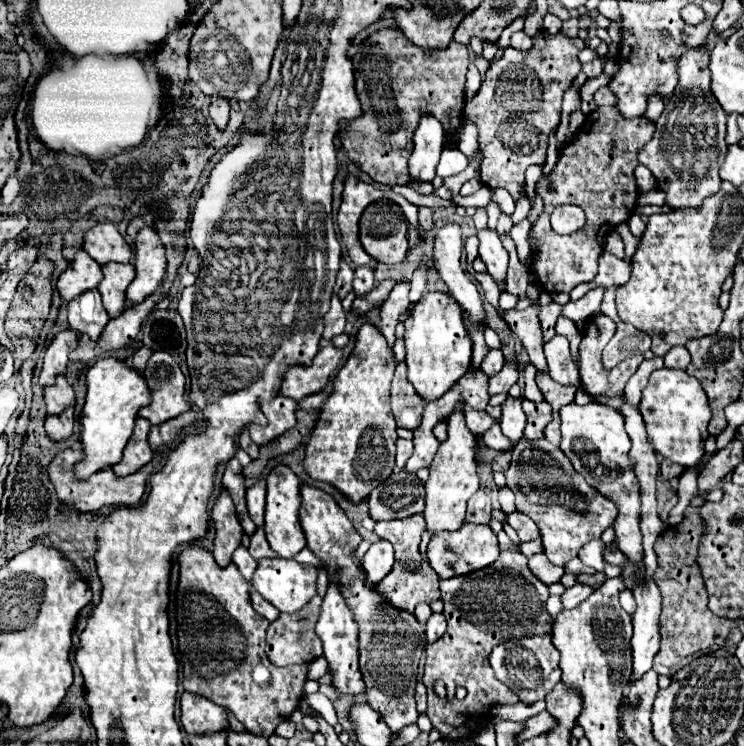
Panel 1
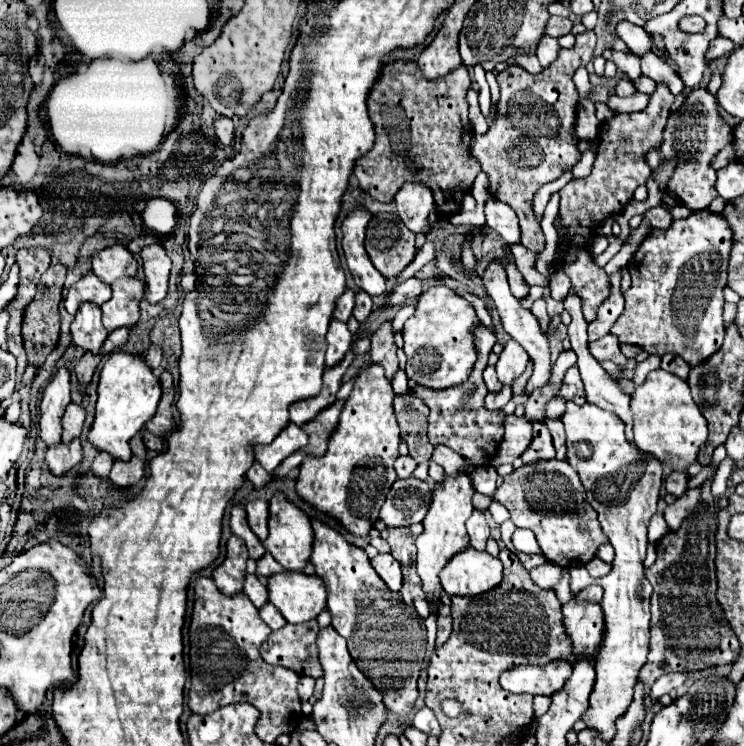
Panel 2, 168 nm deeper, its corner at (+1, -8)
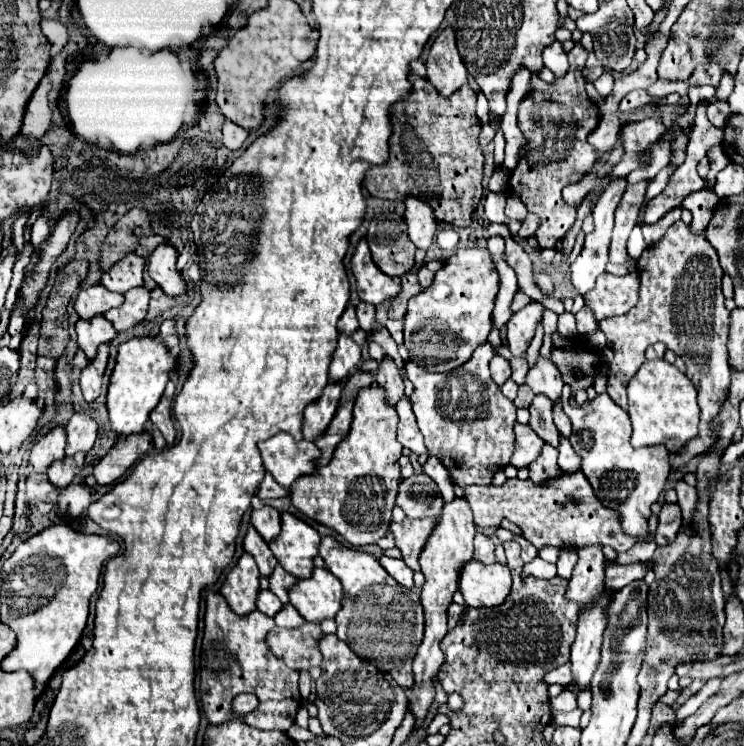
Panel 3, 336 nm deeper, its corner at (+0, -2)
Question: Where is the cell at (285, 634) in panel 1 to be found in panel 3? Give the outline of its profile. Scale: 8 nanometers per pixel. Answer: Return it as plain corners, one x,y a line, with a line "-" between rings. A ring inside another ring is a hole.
305,622
301,628
285,630
277,628
267,636
269,648
277,658
281,658
293,670
309,670
311,666
319,666
323,656
319,652
321,626
313,622

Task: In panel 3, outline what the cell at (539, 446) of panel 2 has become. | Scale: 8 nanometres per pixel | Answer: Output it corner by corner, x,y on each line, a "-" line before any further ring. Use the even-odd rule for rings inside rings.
543,446
541,458
529,466
529,478
541,486
551,478
557,478
557,474
561,474
557,466
557,450
553,450
553,446

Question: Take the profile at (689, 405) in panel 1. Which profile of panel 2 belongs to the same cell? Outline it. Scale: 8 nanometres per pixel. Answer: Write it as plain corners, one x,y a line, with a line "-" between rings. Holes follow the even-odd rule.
662,368
648,374
646,382
632,394
634,412
634,444
658,458
670,470
686,472
696,460
700,446
708,438
708,422
704,420
698,404
692,400
688,382

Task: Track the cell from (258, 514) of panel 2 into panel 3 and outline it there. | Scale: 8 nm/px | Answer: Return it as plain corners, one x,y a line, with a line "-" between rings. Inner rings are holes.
265,506
261,510
253,510
251,524
255,526
255,530
261,534
261,538
265,542
271,542
281,532
281,512
277,512
271,506

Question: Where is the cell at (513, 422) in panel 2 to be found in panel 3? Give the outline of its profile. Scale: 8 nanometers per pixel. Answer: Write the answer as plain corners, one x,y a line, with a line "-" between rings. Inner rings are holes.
517,424
515,434
517,434
517,440
515,440
515,452
513,452
511,464
515,468
529,468
529,464
539,458
545,442
541,442
541,438
537,438
537,434
533,434
531,426

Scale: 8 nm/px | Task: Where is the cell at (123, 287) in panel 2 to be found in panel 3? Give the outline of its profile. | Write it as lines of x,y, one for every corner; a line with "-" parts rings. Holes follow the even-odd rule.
147,288
129,290
129,294
125,294
123,306
109,310
105,314
105,318
115,326
117,332
121,332
121,330
133,328
139,322
143,322
145,314
147,314
147,306
149,306
149,290

